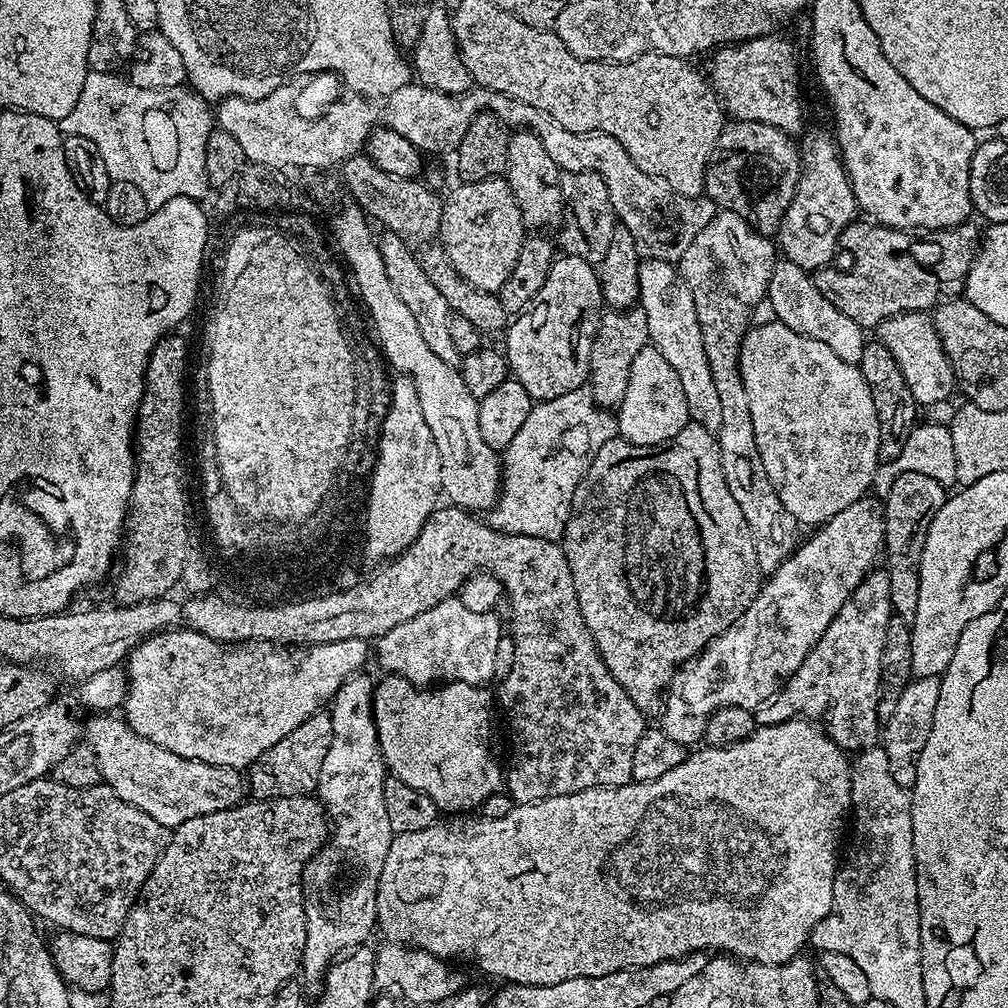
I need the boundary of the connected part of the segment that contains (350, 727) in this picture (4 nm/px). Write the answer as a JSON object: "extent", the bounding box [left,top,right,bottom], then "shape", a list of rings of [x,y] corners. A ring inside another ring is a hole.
{"extent":[302,674,394,985],"shape":[[[353,674],[336,691],[330,701],[332,741],[326,758],[322,758],[322,774],[318,799],[324,806],[330,821],[330,839],[307,864],[304,865],[304,909],[306,910],[306,950],[302,976],[309,985],[319,985],[328,969],[337,960],[367,945],[368,935],[377,931],[376,899],[378,884],[382,878],[382,866],[386,866],[386,854],[390,854],[390,842],[394,835],[390,826],[390,814],[386,814],[384,778],[386,765],[376,733],[376,718],[372,714],[374,680],[365,674]]]}

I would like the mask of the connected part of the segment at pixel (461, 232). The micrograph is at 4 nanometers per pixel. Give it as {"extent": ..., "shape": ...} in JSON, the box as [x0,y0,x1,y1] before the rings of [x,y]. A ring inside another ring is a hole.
{"extent":[440,176,526,293],"shape":[[[503,176],[486,178],[482,182],[470,182],[469,184],[460,182],[457,185],[449,196],[443,197],[444,209],[442,210],[440,241],[444,244],[454,270],[458,270],[458,274],[466,278],[470,286],[483,292],[499,293],[506,278],[510,278],[510,274],[514,271],[514,262],[518,262],[518,254],[522,251],[522,242],[526,235],[522,214],[518,210],[518,202],[514,202],[514,194]]]}

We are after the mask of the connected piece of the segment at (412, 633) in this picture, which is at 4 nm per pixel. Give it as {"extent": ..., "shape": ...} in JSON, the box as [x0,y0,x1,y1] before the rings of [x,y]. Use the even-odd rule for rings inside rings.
{"extent":[374,598,502,686],"shape":[[[449,598],[430,606],[418,618],[410,618],[402,626],[394,626],[379,637],[374,656],[380,659],[385,673],[405,676],[417,686],[436,686],[441,682],[487,685],[494,677],[494,662],[502,635],[495,611],[474,614],[466,610],[459,598]]]}

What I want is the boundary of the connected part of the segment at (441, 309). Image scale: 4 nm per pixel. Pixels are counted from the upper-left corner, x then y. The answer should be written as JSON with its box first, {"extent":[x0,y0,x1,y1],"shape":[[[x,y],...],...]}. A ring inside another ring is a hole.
{"extent":[378,230,462,365],"shape":[[[387,230],[381,231],[378,243],[382,254],[382,266],[386,266],[386,278],[390,278],[390,286],[394,286],[398,298],[402,298],[402,303],[409,308],[426,346],[430,346],[430,350],[434,350],[434,354],[438,354],[438,358],[442,358],[442,362],[459,365],[462,357],[450,335],[450,318],[454,315],[452,307],[448,305],[446,298],[442,298],[442,294],[434,286],[434,282],[430,282],[430,278],[426,278],[422,266],[418,266],[414,254],[410,254],[409,248],[402,243],[402,238],[398,238],[398,234]]]}

